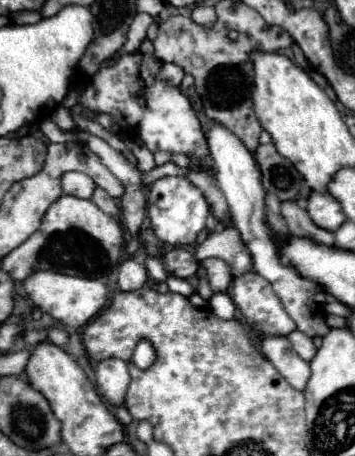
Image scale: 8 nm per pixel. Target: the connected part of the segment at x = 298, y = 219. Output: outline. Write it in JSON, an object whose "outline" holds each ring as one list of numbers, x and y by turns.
{"outline":[[281,202,281,214,289,226,289,232,295,234,295,236,307,236,307,238,313,238,321,244,327,244,327,246,333,246,333,234,329,230,323,230,319,226,315,226,307,214,307,210,299,208,295,202]]}

